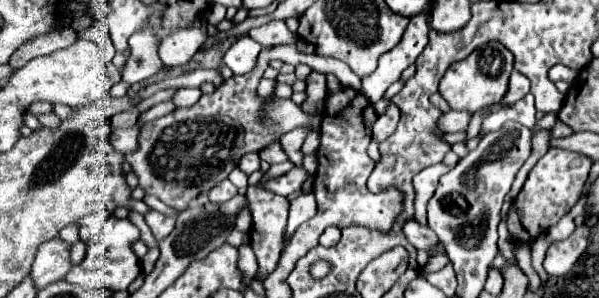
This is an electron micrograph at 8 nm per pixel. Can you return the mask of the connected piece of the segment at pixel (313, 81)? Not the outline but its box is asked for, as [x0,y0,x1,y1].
[302,72,324,114]

